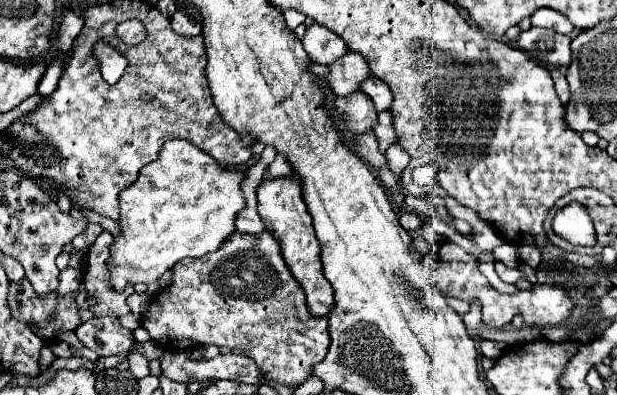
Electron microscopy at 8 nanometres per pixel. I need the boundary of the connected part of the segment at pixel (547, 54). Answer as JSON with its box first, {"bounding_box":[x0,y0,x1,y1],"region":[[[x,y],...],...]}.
{"bounding_box":[519,28,571,66],"region":[[[531,28],[519,36],[519,46],[525,52],[531,52],[539,58],[539,64],[545,66],[569,66],[571,62],[571,38],[561,36],[553,30]]]}

